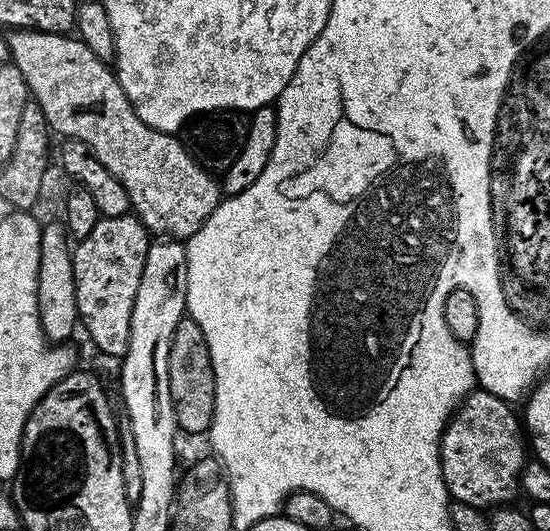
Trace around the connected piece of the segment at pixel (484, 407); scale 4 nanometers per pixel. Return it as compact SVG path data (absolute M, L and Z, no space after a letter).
M481 389L471 391L458 404L458 410L444 429L440 449L442 476L451 500L493 509L513 504L517 500L514 498L519 498L520 476L528 462L528 447L514 410L506 400Z

